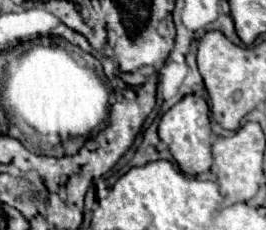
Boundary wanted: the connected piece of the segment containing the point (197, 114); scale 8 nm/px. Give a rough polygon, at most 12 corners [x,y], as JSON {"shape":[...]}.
{"shape":[[185,96],[159,122],[181,172],[209,172],[211,124],[201,96]]}

